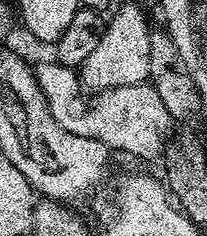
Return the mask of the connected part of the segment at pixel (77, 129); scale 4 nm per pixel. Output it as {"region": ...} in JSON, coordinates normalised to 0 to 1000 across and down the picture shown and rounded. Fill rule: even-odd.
{"region":[[[271,254],[217,263],[193,284],[174,284],[179,347],[198,360],[208,407],[246,466],[246,492],[324,559],[343,559],[357,585],[469,585],[507,606],[531,640],[589,636],[604,653],[647,653],[662,669],[758,669],[778,653],[778,631],[797,619],[797,581],[816,568],[816,525],[836,504],[787,458],[787,424],[768,424],[768,390],[720,347],[671,356],[614,356],[551,381],[493,381],[464,407],[435,411],[401,377],[377,301],[343,280],[304,280]]]}

